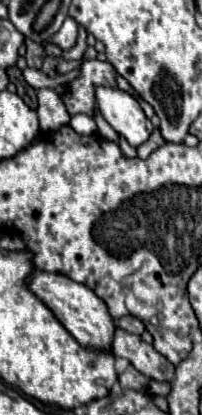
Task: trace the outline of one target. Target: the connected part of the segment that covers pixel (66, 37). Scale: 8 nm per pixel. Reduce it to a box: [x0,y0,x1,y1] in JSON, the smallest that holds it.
[46,16,78,50]

